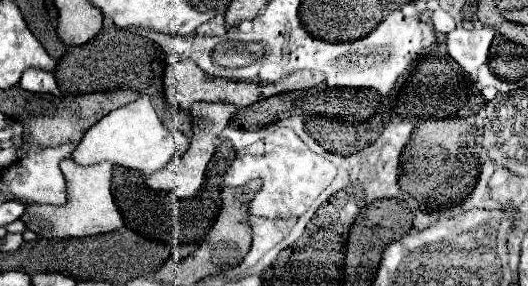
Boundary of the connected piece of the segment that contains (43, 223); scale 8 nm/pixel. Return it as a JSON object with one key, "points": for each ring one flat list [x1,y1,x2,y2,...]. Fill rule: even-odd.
{"points":[[64,159,60,161,60,169,66,177,66,187,68,187,66,205,60,205,60,207,38,205,38,203,26,205,26,211,20,219,24,221,28,229,32,229,36,235,46,237,46,239,66,239,66,237,90,237,90,235,110,233,124,225,114,205,112,191,110,191,112,163,98,163,98,165,82,167,74,163,72,159]]}

